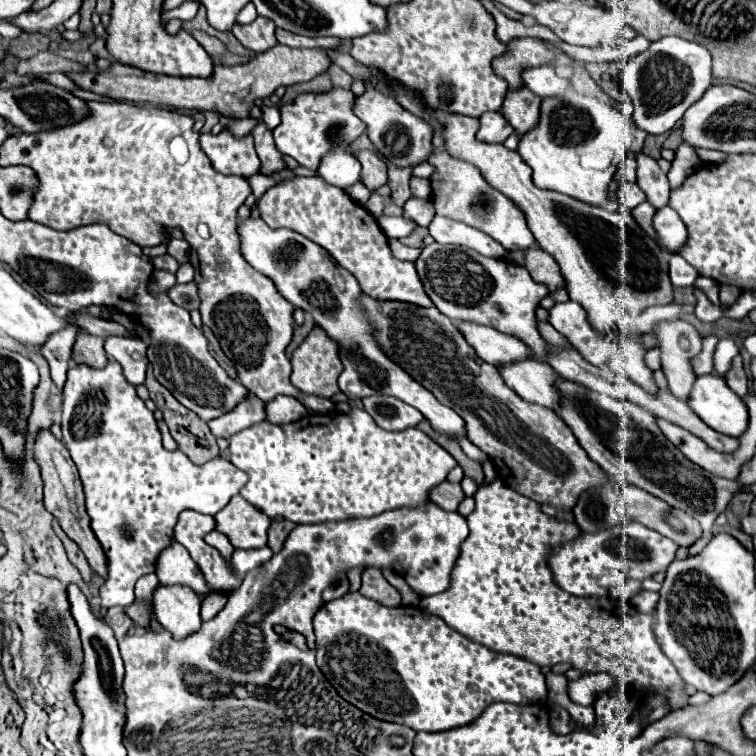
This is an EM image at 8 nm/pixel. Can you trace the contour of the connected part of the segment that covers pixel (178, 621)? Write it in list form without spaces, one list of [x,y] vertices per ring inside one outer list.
[[[158,584],[154,594],[154,616],[174,638],[188,636],[196,632],[202,624],[200,620],[200,598],[188,586],[162,586]]]

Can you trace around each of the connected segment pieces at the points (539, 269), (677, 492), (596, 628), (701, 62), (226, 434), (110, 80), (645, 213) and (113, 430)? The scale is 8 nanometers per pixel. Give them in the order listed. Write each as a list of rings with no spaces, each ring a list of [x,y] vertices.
[[[540,248],[526,252],[526,268],[536,282],[540,282],[548,288],[548,294],[552,294],[560,288],[566,288],[566,282],[558,270],[558,264],[554,262],[554,258],[548,252],[544,252]]]
[[[558,378],[558,410],[556,414],[562,422],[574,432],[580,446],[586,450],[590,460],[594,460],[608,476],[614,486],[636,486],[646,490],[648,494],[664,500],[668,506],[686,510],[694,516],[702,526],[714,526],[718,514],[722,514],[730,502],[730,498],[740,490],[736,480],[722,480],[718,476],[710,476],[710,472],[698,468],[666,436],[656,424],[656,418],[636,404],[626,404],[626,416],[618,416],[606,412],[596,406],[588,396],[582,384],[572,380]]]
[[[496,480],[496,482],[490,482],[490,484],[486,484],[484,488],[480,488],[480,490],[476,492],[476,508],[474,508],[474,512],[468,516],[468,528],[470,528],[470,534],[468,534],[468,538],[464,540],[460,558],[456,560],[456,566],[454,566],[454,570],[452,570],[450,588],[448,588],[446,592],[442,592],[442,594],[424,596],[424,598],[420,600],[420,608],[422,608],[422,610],[426,610],[426,612],[430,612],[430,614],[434,614],[434,616],[440,616],[450,628],[454,628],[456,632],[460,632],[462,636],[466,636],[466,638],[470,638],[470,640],[474,640],[474,642],[482,642],[484,646],[488,646],[488,648],[492,648],[492,650],[496,650],[496,652],[514,654],[514,656],[524,656],[526,660],[530,660],[530,662],[534,662],[534,664],[538,664],[538,666],[554,666],[554,664],[558,664],[558,662],[570,662],[574,668],[578,668],[578,670],[582,670],[582,672],[586,672],[586,674],[590,674],[590,672],[610,672],[622,686],[628,686],[628,688],[630,688],[626,689],[626,691],[634,691],[633,695],[638,700],[637,712],[638,706],[648,698],[648,692],[662,692],[674,706],[678,706],[678,708],[674,708],[674,710],[680,709],[686,704],[686,698],[688,698],[688,696],[686,696],[686,692],[684,692],[684,682],[682,682],[682,678],[678,676],[674,664],[660,652],[660,646],[658,646],[658,642],[656,642],[656,636],[654,636],[654,616],[652,616],[652,614],[642,614],[642,612],[638,612],[630,602],[624,602],[624,604],[622,604],[622,602],[620,602],[620,604],[618,604],[618,602],[615,603],[615,601],[608,596],[599,597],[598,599],[596,597],[576,598],[576,596],[570,596],[568,592],[562,592],[562,588],[558,588],[558,586],[554,584],[552,572],[550,572],[550,568],[548,568],[548,564],[546,564],[546,558],[548,558],[548,554],[550,554],[550,550],[552,550],[554,546],[558,546],[558,544],[562,544],[562,542],[566,542],[566,540],[572,540],[572,538],[576,538],[576,536],[580,534],[580,528],[576,528],[576,524],[550,520],[546,514],[540,512],[538,502],[526,500],[526,496],[514,492],[512,488],[508,488],[508,486],[504,486],[500,480]]]
[[[664,36],[652,42],[646,52],[638,54],[626,64],[620,76],[620,84],[628,92],[634,106],[634,124],[654,136],[670,132],[682,114],[694,102],[698,102],[712,84],[710,64],[710,52],[698,42],[678,36]]]
[[[250,394],[242,404],[238,404],[238,408],[234,408],[228,414],[222,414],[214,420],[208,422],[208,428],[212,430],[212,434],[216,438],[230,438],[232,434],[266,420],[264,414],[264,402],[260,402],[254,394]]]
[[[276,44],[274,48],[256,54],[250,62],[240,66],[222,66],[216,64],[214,74],[208,78],[174,78],[166,74],[142,72],[138,68],[122,66],[112,60],[106,70],[84,70],[84,72],[66,72],[66,76],[82,90],[90,90],[100,96],[108,96],[124,102],[152,102],[166,104],[174,108],[196,108],[196,110],[216,110],[222,116],[248,118],[248,110],[254,106],[254,100],[270,96],[278,86],[292,86],[298,82],[308,82],[318,74],[326,72],[330,66],[328,52],[322,48],[290,48]]]
[[[642,202],[640,206],[636,206],[634,210],[632,210],[632,216],[634,216],[634,220],[640,224],[640,228],[642,230],[646,230],[652,238],[656,238],[656,234],[654,234],[654,228],[652,228],[652,218],[654,218],[654,206],[650,204],[650,202]]]
[[[110,360],[110,364],[98,372],[94,372],[94,368],[70,368],[62,398],[62,442],[66,444],[78,468],[86,494],[90,526],[108,560],[108,578],[100,586],[100,606],[130,606],[134,602],[136,580],[156,570],[160,552],[172,542],[172,528],[178,520],[178,514],[182,510],[194,510],[214,516],[230,502],[232,496],[242,490],[248,474],[240,468],[234,468],[234,464],[222,456],[218,456],[218,460],[210,460],[210,464],[196,466],[190,464],[182,452],[164,450],[154,414],[138,398],[136,388],[126,382],[116,360]]]

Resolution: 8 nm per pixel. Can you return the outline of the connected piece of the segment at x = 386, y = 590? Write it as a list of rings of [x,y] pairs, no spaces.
[[[378,568],[364,570],[360,594],[366,598],[372,598],[384,606],[400,606],[402,604],[400,592],[386,582],[386,578],[382,576],[382,572]]]

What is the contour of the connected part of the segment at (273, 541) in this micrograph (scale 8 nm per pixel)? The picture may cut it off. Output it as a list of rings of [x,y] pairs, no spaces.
[[[272,520],[270,526],[268,526],[268,546],[272,548],[272,552],[280,552],[284,542],[286,542],[286,536],[290,534],[290,530],[294,528],[296,524],[290,522],[290,520]]]

